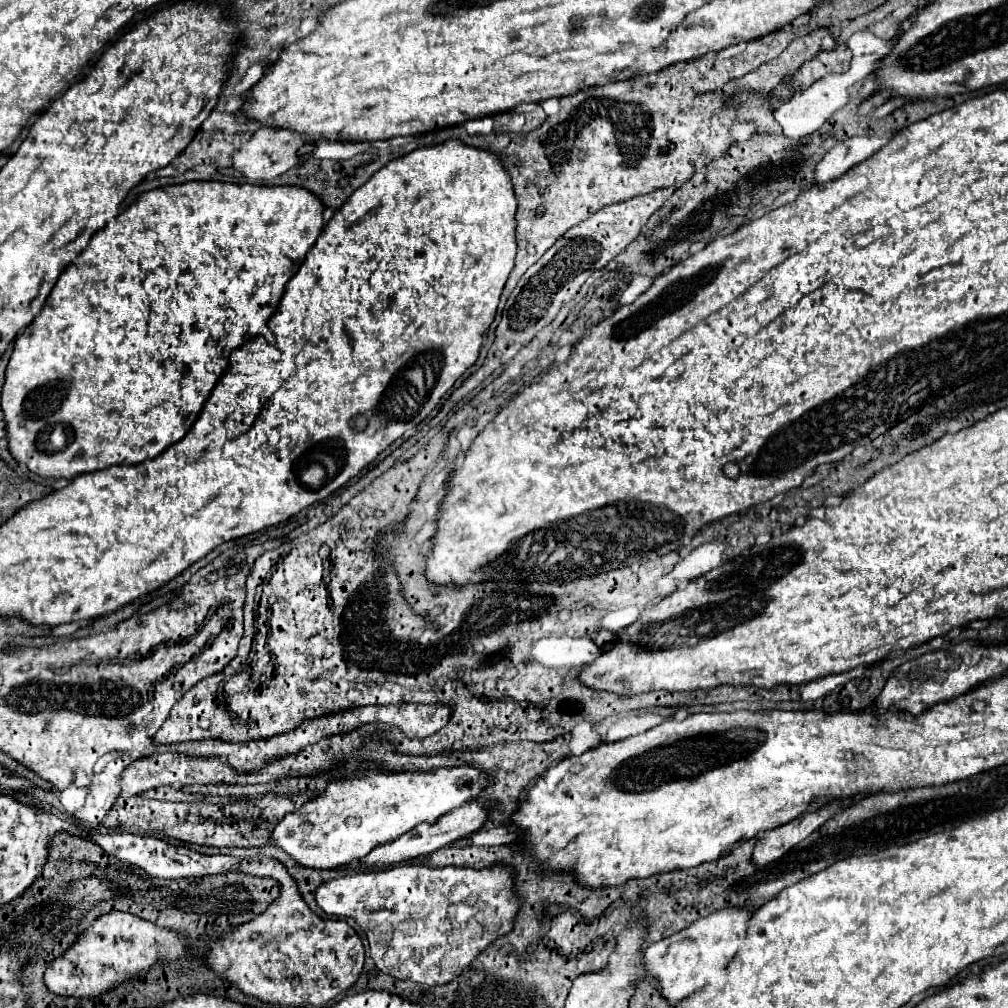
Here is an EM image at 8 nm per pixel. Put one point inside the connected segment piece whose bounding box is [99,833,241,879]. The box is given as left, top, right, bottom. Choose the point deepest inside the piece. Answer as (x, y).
(158, 857)

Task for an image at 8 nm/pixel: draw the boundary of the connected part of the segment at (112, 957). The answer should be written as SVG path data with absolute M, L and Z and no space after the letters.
M111 911L97 921L77 939L77 943L45 971L45 985L55 995L67 997L99 997L113 985L147 971L155 963L171 963L185 955L185 939L175 931L157 927L135 915Z

